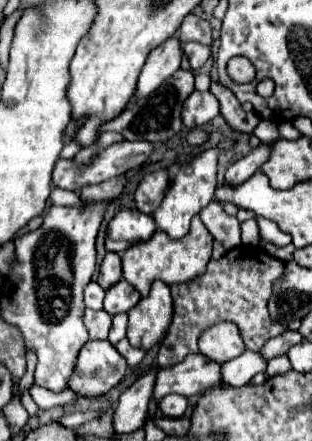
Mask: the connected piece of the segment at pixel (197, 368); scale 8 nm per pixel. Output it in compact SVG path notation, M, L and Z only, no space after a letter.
M190 354L176 366L160 368L156 372L152 398L156 400L156 404L168 394L182 394L190 398L194 394L206 392L206 388L212 388L220 382L220 364L206 360L202 354Z

